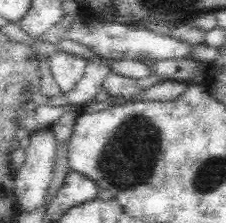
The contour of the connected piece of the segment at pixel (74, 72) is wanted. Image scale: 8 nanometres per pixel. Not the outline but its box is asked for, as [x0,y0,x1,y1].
[47,51,86,92]

